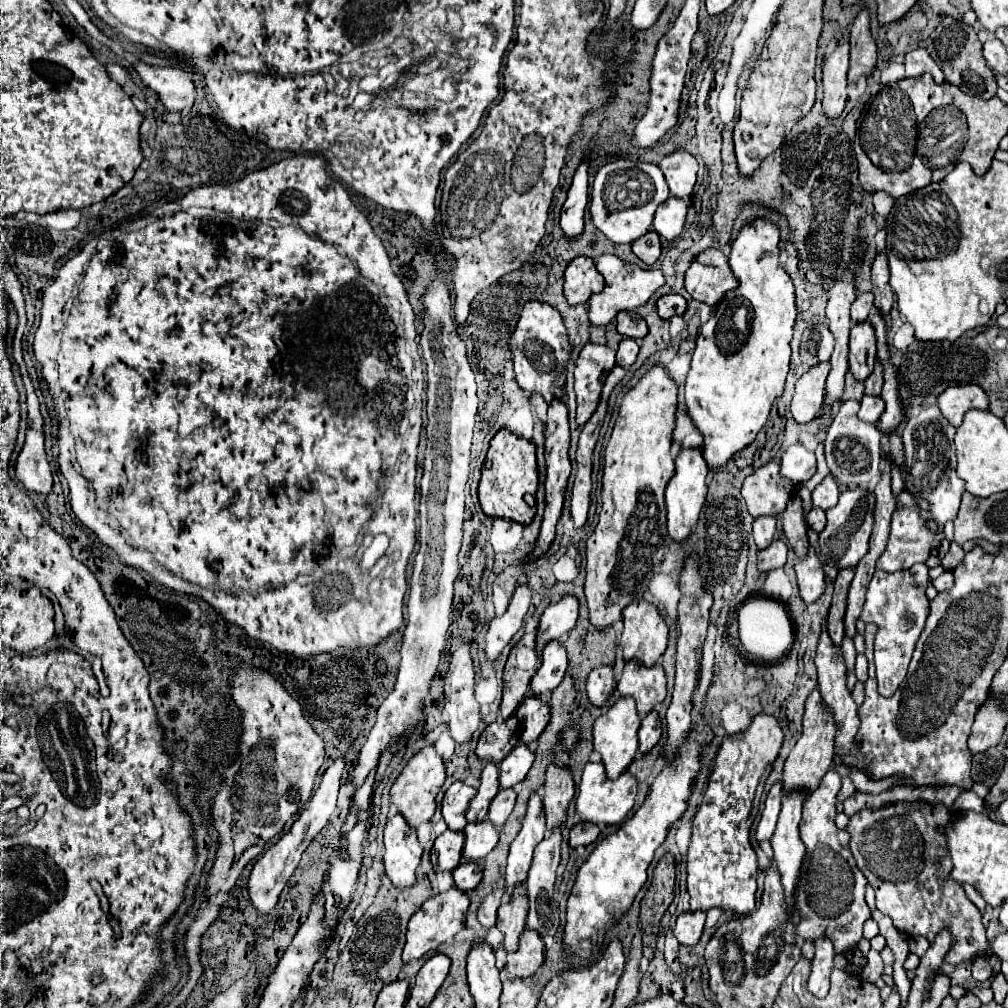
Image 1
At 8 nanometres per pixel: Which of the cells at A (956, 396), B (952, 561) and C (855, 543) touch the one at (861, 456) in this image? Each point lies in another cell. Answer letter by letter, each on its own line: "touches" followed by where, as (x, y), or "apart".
A: apart
B: apart
C: touches (851, 486)

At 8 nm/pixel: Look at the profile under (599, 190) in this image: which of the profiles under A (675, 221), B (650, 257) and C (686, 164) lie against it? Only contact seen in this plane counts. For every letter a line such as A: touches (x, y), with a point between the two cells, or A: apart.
A: touches (656, 208)
B: touches (641, 236)
C: touches (665, 179)

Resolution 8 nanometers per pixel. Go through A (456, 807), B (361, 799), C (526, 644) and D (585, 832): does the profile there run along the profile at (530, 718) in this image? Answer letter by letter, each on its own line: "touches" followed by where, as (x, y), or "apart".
A: apart
B: apart
C: touches (519, 704)
D: apart

